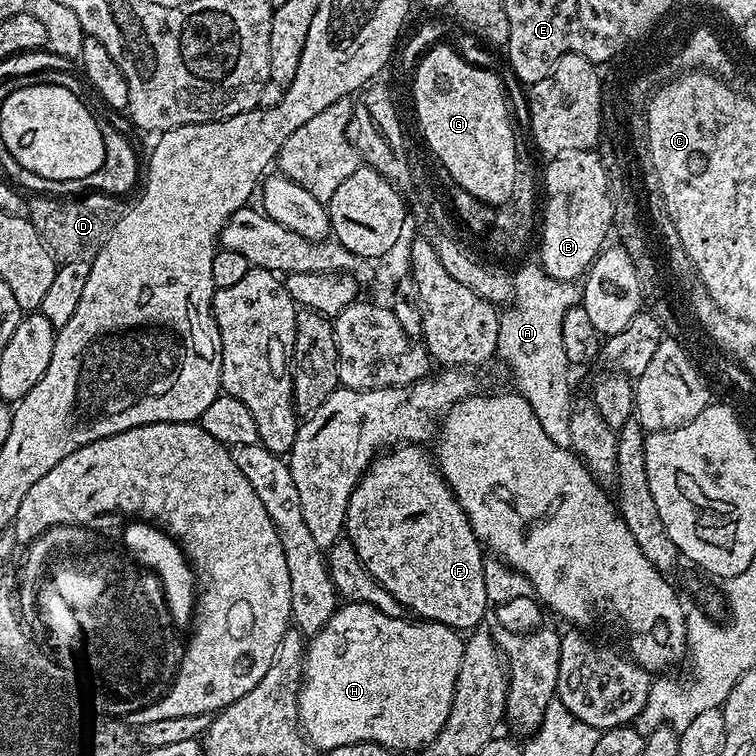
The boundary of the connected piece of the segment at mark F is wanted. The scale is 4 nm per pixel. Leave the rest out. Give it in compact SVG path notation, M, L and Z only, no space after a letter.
M404 442L399 446L393 447L391 450L381 451L376 459L368 465L368 468L364 471L364 477L358 482L358 486L352 491L348 499L348 509L346 510L346 518L344 519L346 539L354 546L354 550L358 554L362 566L366 566L366 570L370 575L383 588L390 590L390 594L394 594L394 598L398 598L400 605L411 613L413 617L421 620L431 620L433 624L445 624L446 627L457 630L465 630L464 628L472 630L483 621L486 614L486 578L484 577L486 556L482 551L480 539L474 534L474 530L462 510L462 506L456 501L452 487L444 481L444 473L440 471L437 461L433 457L431 460L423 452L424 450L423 447Z

